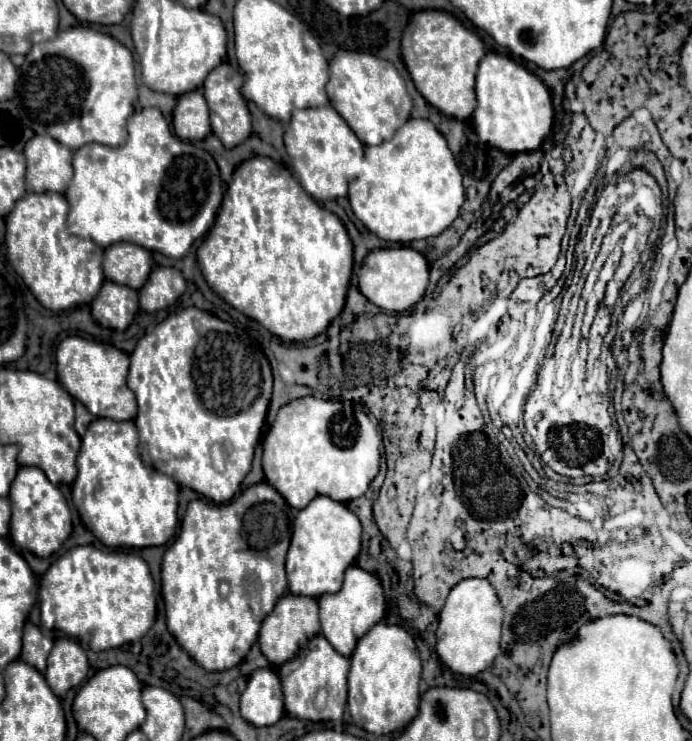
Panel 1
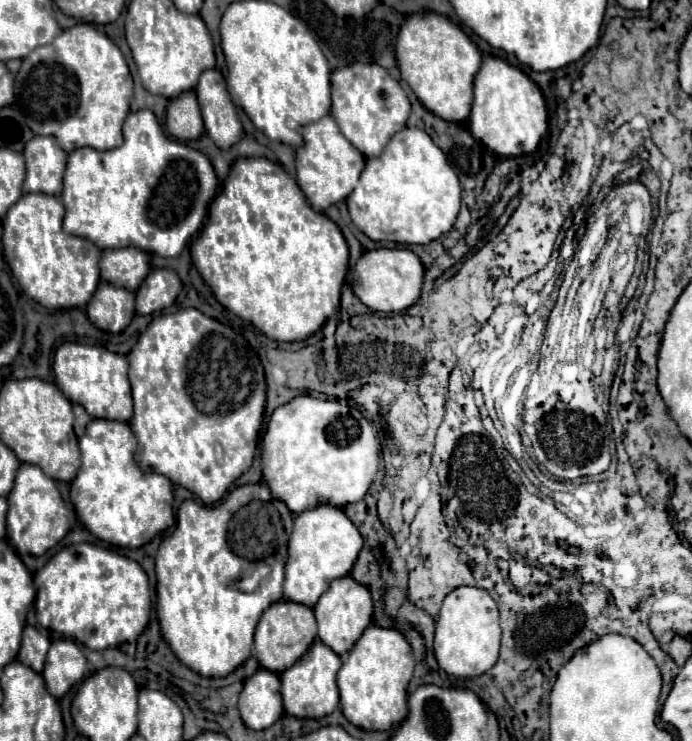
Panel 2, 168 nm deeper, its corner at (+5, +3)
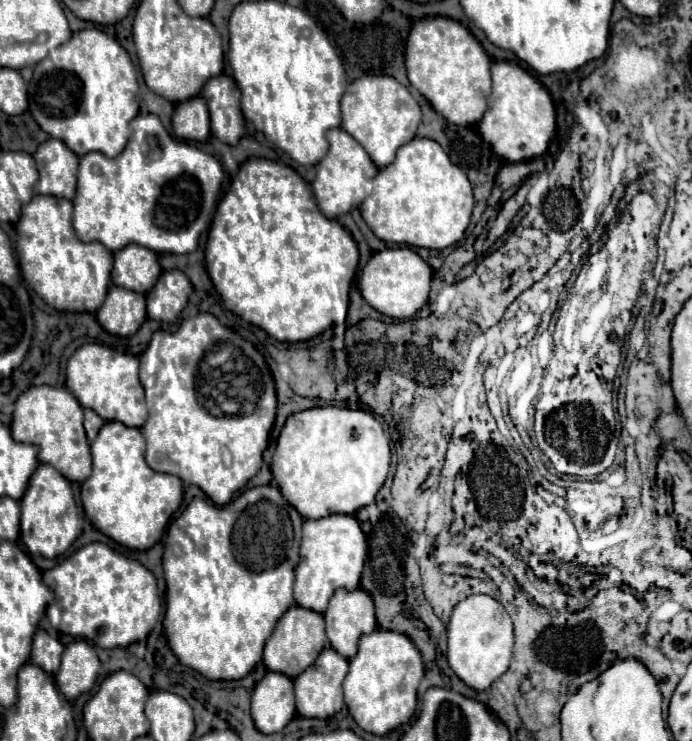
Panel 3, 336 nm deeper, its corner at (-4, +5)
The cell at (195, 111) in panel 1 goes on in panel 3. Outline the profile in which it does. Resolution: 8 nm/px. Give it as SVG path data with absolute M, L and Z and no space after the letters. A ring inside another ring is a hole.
M202 96L180 102L172 116L172 132L184 140L204 142L210 136L208 106Z

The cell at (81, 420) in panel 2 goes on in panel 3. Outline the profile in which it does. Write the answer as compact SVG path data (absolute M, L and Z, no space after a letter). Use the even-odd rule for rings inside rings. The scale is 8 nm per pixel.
M88 408L84 410L84 428L86 428L86 436L90 442L96 438L102 424L104 424L104 420L94 410L88 410Z

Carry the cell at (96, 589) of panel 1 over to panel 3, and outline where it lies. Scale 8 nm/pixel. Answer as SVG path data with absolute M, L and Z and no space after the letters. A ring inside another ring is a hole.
M92 542L88 546L82 546L58 566L46 570L42 578L44 584L54 593L54 601L46 611L51 626L61 634L90 640L100 648L118 648L118 646L126 648L132 642L144 642L152 632L162 610L154 574L146 570L138 560L126 558L124 554L112 550L102 542Z

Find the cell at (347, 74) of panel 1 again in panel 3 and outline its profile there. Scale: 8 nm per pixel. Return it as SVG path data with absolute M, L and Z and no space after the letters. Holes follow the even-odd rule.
M366 74L350 82L346 94L342 96L340 108L342 108L342 128L364 146L364 150L370 154L370 158L378 168L388 166L394 160L396 150L416 136L422 118L420 106L410 94L410 90L396 78L386 74L378 76Z

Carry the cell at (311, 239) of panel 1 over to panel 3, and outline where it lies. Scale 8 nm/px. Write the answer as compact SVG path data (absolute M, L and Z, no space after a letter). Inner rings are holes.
M252 158L246 160L240 166L238 176L234 177L228 194L220 200L218 208L216 208L216 216L212 220L212 228L209 229L208 241L206 244L206 270L214 282L214 288L218 290L218 294L224 300L224 306L238 314L240 318L244 318L246 322L266 330L272 338L280 340L280 342L302 342L302 340L310 340L318 334L322 334L324 330L332 328L337 324L344 324L347 316L349 305L350 289L355 282L358 267L358 246L352 240L352 236L336 222L330 218L324 218L324 214L320 214L314 194L310 190L310 184L304 182L304 178L298 176L298 172L294 172L290 166L280 164L280 162L272 162L266 158Z

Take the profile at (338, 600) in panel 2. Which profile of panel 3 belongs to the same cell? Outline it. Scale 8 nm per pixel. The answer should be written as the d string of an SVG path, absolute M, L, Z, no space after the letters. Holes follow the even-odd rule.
M336 590L324 612L326 636L336 652L354 658L362 634L376 630L372 598L364 590Z

